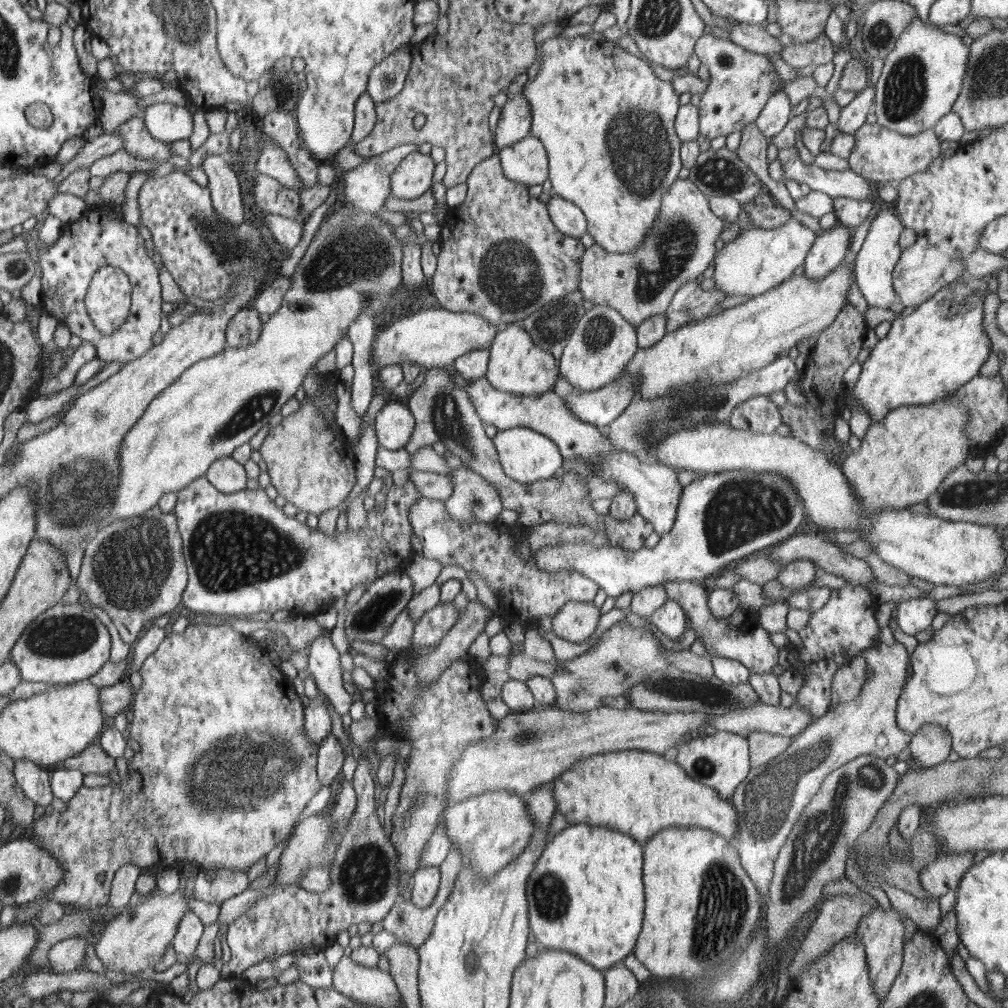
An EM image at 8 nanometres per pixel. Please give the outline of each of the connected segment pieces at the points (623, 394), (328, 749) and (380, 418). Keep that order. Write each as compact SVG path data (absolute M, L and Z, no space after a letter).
M622 374L619 379L598 390L563 396L568 408L596 428L605 428L627 410L636 397L638 384L635 376Z
M330 734L317 750L317 776L321 786L329 786L345 762L339 739Z
M386 403L376 413L375 434L380 446L388 450L406 448L415 434L417 421L402 403Z

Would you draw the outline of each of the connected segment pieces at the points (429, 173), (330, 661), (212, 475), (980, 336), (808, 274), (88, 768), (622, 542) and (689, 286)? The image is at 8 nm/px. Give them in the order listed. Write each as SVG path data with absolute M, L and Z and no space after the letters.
M418 150L408 154L391 176L392 194L406 200L422 196L432 186L436 163L430 155Z
M319 636L312 640L307 657L308 674L314 678L319 692L341 717L348 715L353 703L352 692L342 679L340 657L332 639Z
M231 456L215 460L208 468L205 477L220 492L232 494L246 488L247 476L243 464Z
M969 277L968 282L961 281L958 284L946 285L944 288L941 288L940 291L937 291L927 302L924 302L917 310L914 310L912 314L906 317L897 317L892 321L892 326L886 337L879 339L878 343L875 345L875 348L872 348L866 362L862 365L862 373L856 385L849 390L849 393L846 394L846 399L848 397L856 397L856 407L862 407L864 411L868 411L868 415L872 417L872 422L882 421L884 417L888 416L890 411L903 406L908 405L928 405L934 400L940 398L951 397L957 388L960 388L962 385L967 384L973 377L979 375L979 371L988 361L988 356L992 352L992 342L988 333L984 331L984 301L989 294L989 288L987 279L976 279Z
M838 223L831 230L824 231L821 236L816 236L803 263L805 278L818 281L844 264L852 234L852 228Z
M89 746L79 755L68 758L60 763L63 768L78 770L84 775L96 774L109 776L115 768L115 759L109 756L100 746Z
M638 513L632 516L632 519L620 520L610 514L604 515L603 519L606 522L607 542L614 548L641 549L652 532L651 521L644 519Z
M696 280L684 283L665 313L666 334L679 330L680 327L688 327L690 323L700 322L716 310L720 311L719 304L726 298L727 294L716 289L703 290Z

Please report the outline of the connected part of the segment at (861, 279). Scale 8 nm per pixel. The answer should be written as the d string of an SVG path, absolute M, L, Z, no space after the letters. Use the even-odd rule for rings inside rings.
M889 207L878 209L878 214L873 216L862 249L858 252L854 269L855 280L868 305L885 310L890 310L890 305L899 303L892 288L892 272L900 259L902 248L899 246L899 238L905 228L897 215L896 210Z

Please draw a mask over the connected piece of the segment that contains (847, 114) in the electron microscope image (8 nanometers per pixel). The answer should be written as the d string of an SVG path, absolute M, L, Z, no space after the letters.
M869 83L868 87L858 93L848 105L841 108L838 122L840 131L854 135L866 123L870 106L874 106L875 90L876 84Z

